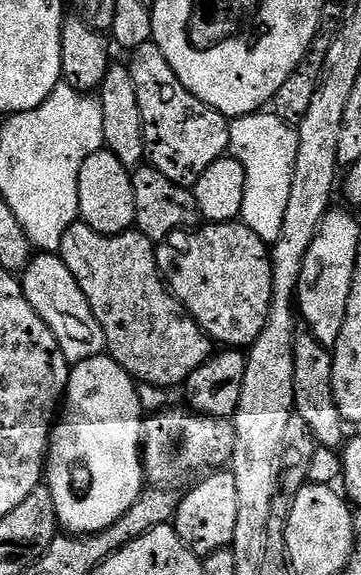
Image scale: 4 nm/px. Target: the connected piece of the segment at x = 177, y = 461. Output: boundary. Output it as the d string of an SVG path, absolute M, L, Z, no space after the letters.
M185 407L163 409L154 412L146 420L143 434L143 460L150 482L161 487L173 487L178 484L176 481L183 480L196 469L221 471L232 462L235 451L232 420L202 417Z

